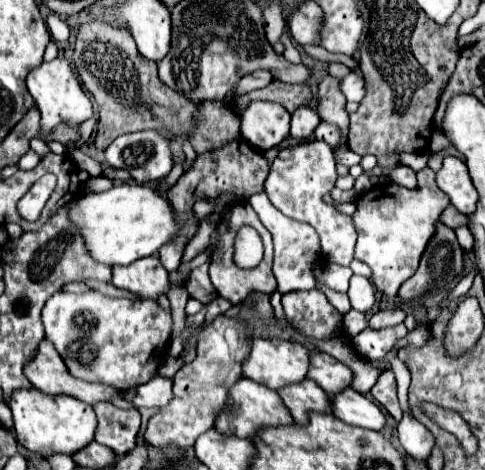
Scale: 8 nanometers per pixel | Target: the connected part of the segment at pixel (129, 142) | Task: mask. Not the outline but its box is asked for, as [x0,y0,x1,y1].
[106,130,174,184]

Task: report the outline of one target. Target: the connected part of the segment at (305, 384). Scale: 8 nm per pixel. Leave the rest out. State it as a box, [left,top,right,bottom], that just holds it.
[276,378,328,424]

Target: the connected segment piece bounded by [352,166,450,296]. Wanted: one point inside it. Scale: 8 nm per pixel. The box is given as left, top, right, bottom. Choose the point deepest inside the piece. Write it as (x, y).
(394, 224)

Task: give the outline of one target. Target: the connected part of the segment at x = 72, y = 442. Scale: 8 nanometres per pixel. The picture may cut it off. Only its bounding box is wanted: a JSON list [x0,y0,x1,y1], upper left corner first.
[8,388,96,454]

